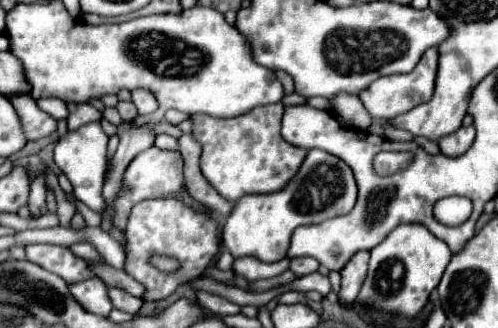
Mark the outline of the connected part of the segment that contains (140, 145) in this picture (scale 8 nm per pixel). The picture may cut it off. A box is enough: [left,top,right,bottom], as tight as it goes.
[103,121,155,209]

